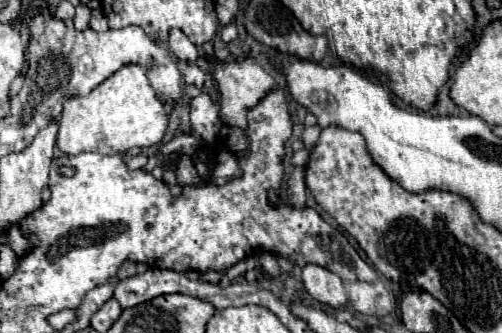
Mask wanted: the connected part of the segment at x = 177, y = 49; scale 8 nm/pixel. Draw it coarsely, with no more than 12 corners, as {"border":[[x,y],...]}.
{"border":[[178,28],[168,48],[182,62],[194,62],[200,50]]}

